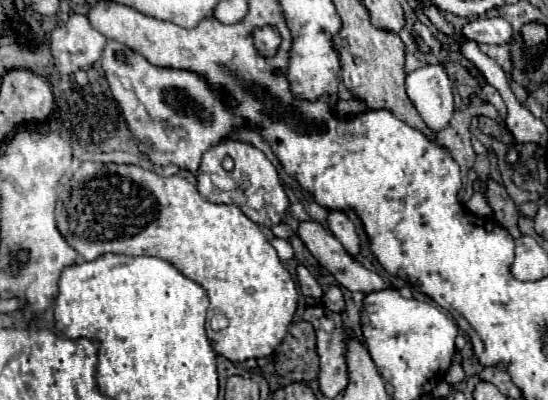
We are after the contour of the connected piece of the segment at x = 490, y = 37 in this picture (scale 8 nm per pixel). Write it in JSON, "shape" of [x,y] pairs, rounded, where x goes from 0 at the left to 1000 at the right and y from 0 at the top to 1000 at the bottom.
{"shape":[[[869,45],[847,60],[843,90],[872,110],[923,110],[934,100],[934,65],[920,45]]]}

